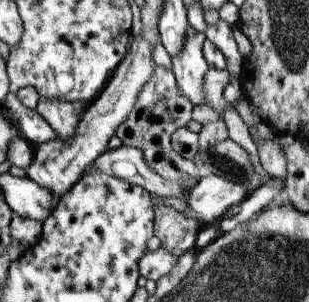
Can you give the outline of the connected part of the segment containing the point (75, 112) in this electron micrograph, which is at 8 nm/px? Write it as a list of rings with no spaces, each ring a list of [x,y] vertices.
[[[40,98],[35,110],[39,112],[53,126],[57,132],[57,139],[69,138],[75,133],[82,113],[89,102],[71,102],[59,98]]]

